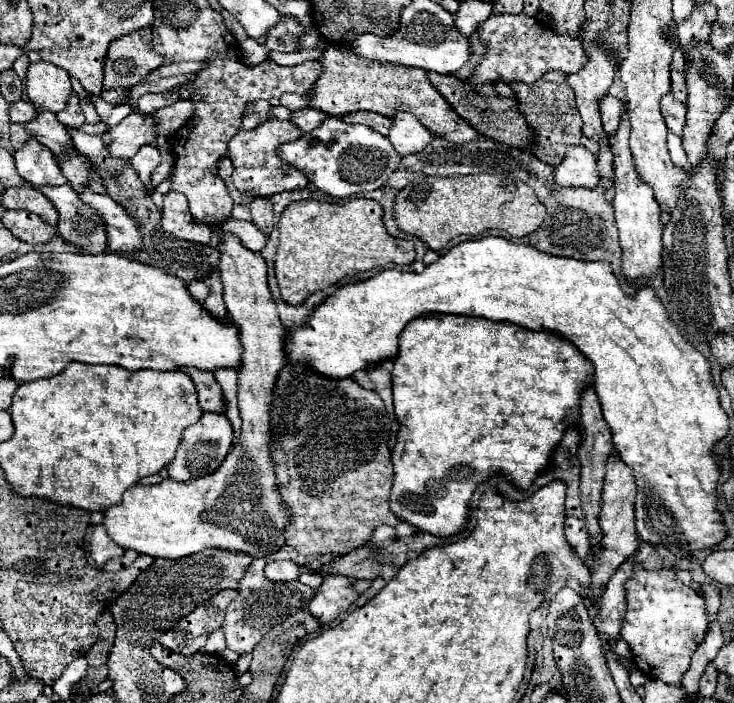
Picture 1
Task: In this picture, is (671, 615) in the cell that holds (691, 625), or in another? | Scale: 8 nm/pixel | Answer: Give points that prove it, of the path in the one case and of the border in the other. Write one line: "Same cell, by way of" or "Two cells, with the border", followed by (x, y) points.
Same cell, by way of (681, 617)

